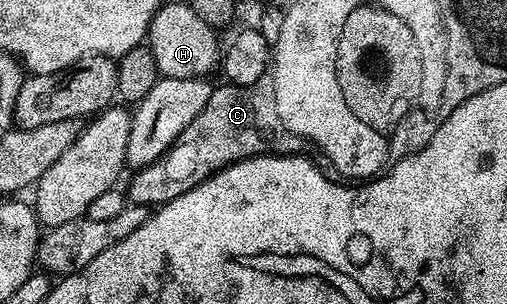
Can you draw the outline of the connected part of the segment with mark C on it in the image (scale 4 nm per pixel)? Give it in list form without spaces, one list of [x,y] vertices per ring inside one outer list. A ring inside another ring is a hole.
[[[267,73],[254,84],[245,87],[213,86],[210,101],[202,105],[202,113],[186,125],[174,145],[161,159],[139,168],[126,186],[129,204],[137,203],[149,209],[174,201],[182,193],[194,189],[224,167],[256,155],[302,155],[307,152],[306,141],[298,133],[290,133],[278,117],[274,101],[274,77]]]

